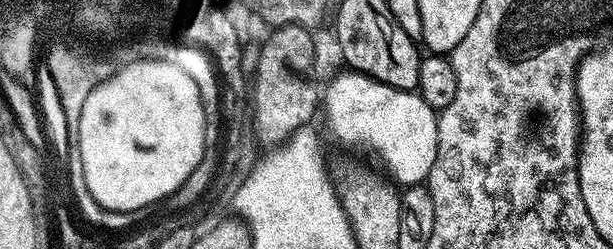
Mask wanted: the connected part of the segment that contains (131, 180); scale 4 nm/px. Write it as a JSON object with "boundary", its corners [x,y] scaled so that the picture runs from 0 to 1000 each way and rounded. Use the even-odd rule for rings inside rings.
{"boundary":[[[228,237],[220,253],[210,253],[191,277],[178,317],[168,321],[148,357],[147,386],[135,418],[134,466],[129,470],[129,586],[135,614],[135,691],[142,719],[142,755],[155,807],[178,843],[227,843],[235,851],[248,815],[256,815],[261,799],[269,799],[274,783],[282,783],[302,731],[313,723],[313,687],[321,679],[336,635],[334,594],[334,462],[331,446],[331,406],[326,402],[325,357],[320,353],[318,325],[292,277],[290,261],[274,257],[272,245],[256,237]]]}

